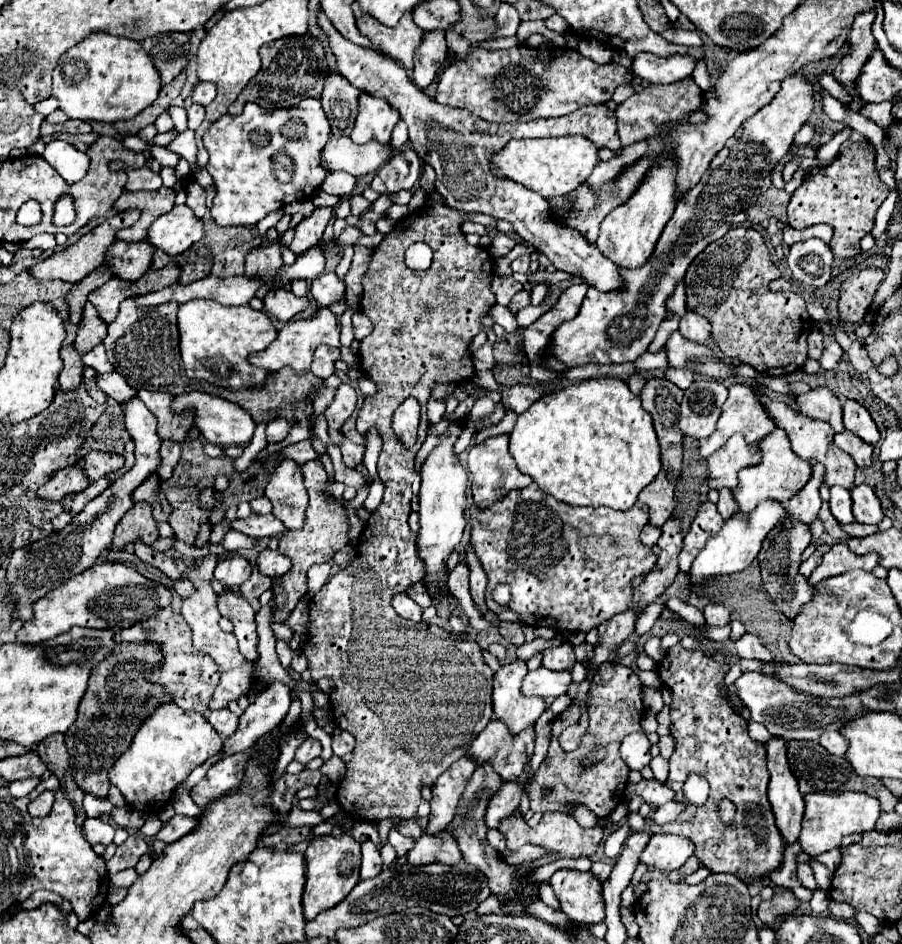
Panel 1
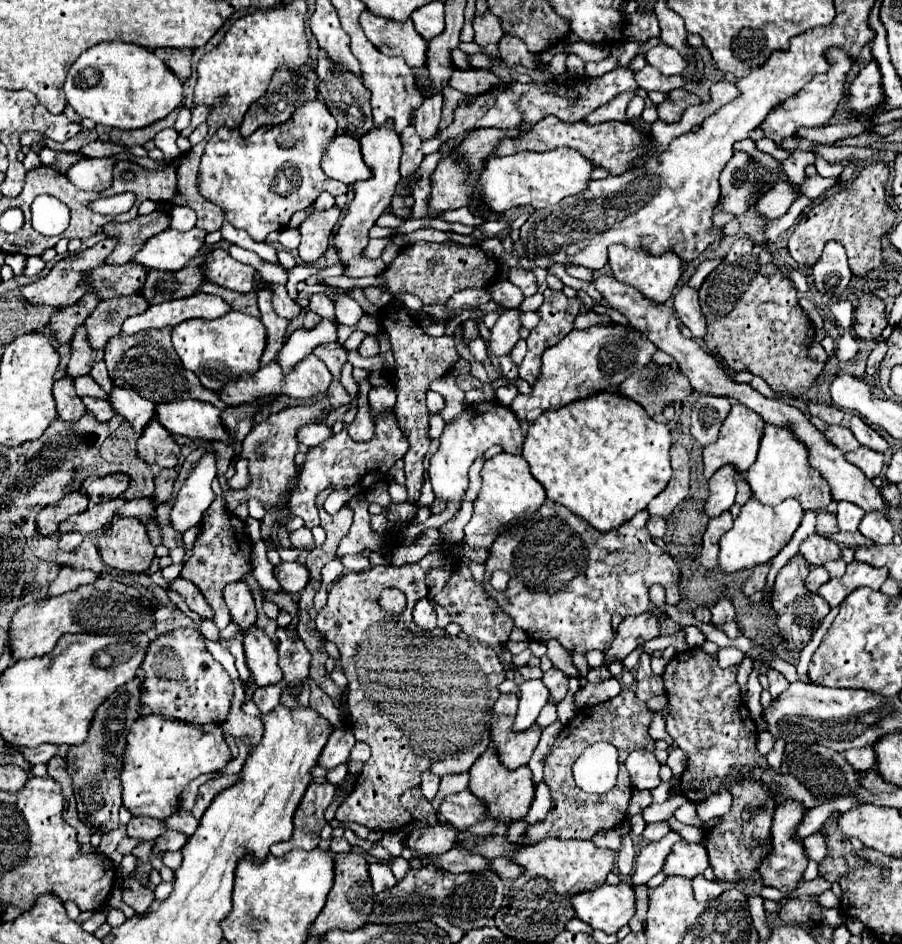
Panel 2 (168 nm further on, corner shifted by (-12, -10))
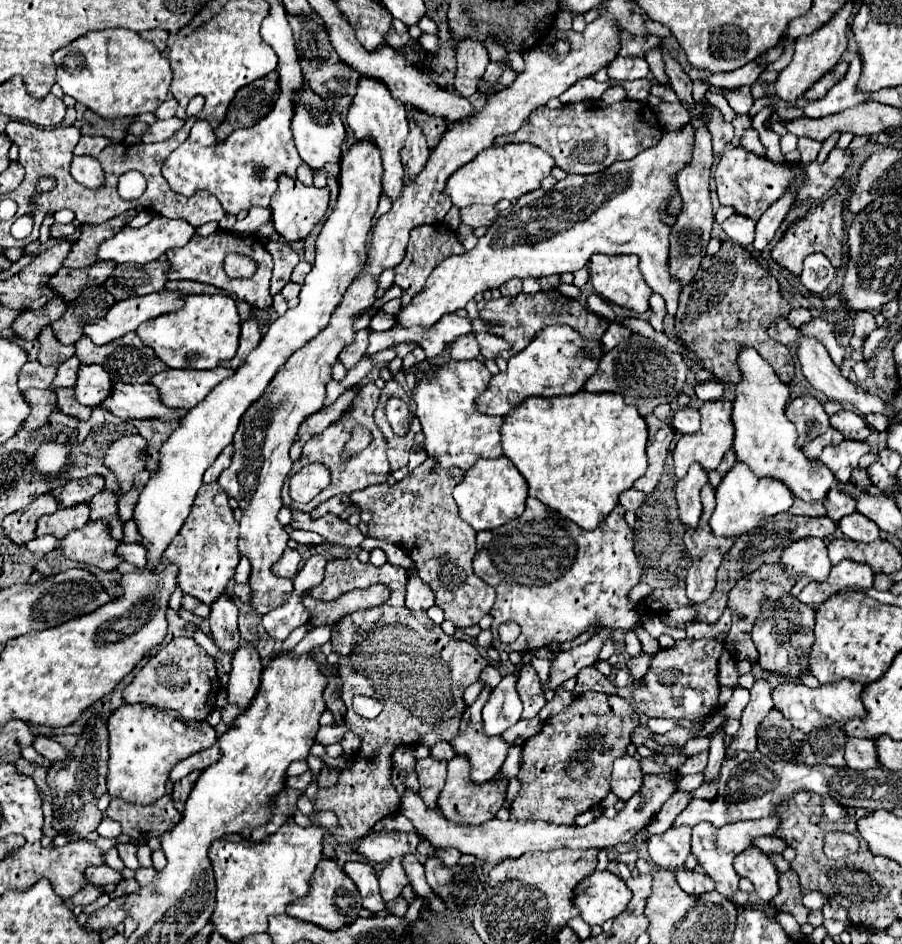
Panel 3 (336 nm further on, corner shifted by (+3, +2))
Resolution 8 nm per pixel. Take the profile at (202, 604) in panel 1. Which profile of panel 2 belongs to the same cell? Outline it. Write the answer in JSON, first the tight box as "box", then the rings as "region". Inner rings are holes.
{"box":[179,496,253,630],"region":[[[217,496],[213,500],[211,508],[203,516],[201,532],[195,540],[193,556],[183,566],[179,578],[185,578],[185,580],[193,582],[201,590],[201,594],[205,596],[209,606],[215,610],[215,626],[221,630],[231,622],[231,616],[229,616],[227,606],[223,602],[223,588],[231,582],[243,580],[245,574],[249,574],[251,570],[253,570],[251,540],[245,532],[245,522],[239,520],[233,512],[229,512],[227,502],[221,496]]]}

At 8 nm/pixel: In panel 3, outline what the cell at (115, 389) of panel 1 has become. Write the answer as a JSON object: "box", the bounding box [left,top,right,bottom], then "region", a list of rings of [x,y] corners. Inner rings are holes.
{"box":[20,360,56,392],"region":[[[38,360],[24,364],[20,370],[20,390],[26,392],[28,388],[50,388],[56,378],[56,368],[42,366]]]}

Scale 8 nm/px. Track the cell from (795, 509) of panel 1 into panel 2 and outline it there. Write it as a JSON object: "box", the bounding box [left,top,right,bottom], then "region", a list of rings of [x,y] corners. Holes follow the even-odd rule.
{"box":[799,534,841,568],"region":[[[811,534],[801,544],[799,556],[803,556],[811,568],[817,568],[829,560],[841,560],[841,548],[821,534]]]}

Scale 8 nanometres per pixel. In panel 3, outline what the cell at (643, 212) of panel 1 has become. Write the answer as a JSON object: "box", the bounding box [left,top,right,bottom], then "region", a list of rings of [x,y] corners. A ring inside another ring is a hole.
{"box":[590,254,652,312],"region":[[[594,254],[590,258],[590,280],[594,284],[594,290],[602,298],[606,298],[618,306],[626,306],[626,308],[632,308],[636,312],[646,312],[648,300],[652,296],[652,288],[642,278],[638,264],[640,264],[640,258],[634,254],[616,254],[616,256]]]}

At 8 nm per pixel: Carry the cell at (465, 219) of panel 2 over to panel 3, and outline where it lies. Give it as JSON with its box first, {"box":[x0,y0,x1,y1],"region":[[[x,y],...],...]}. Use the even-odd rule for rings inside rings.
{"box":[460,204,496,228],"region":[[[472,204],[460,210],[460,218],[464,224],[478,228],[478,226],[490,226],[496,218],[496,208],[494,206],[480,206],[480,204]]]}

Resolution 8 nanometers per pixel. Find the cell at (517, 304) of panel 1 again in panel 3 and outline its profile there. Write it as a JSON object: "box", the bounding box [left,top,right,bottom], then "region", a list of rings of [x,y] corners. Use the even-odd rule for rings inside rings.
{"box":[450,334,480,360],"region":[[[464,334],[458,340],[450,344],[450,356],[454,360],[474,360],[480,356],[480,344],[476,340],[476,334]]]}

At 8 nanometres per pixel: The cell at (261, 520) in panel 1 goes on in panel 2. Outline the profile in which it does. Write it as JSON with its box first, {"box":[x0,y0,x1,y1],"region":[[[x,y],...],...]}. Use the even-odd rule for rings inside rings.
{"box":[291,528,313,550],"region":[[[299,528],[299,530],[295,530],[295,532],[291,532],[291,544],[295,546],[295,548],[305,548],[305,550],[311,550],[313,548],[313,534],[311,534],[311,530],[307,530],[307,528]]]}

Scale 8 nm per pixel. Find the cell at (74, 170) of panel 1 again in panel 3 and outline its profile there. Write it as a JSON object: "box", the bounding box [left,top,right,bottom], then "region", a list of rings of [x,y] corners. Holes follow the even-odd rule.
{"box":[70,156,104,188],"region":[[[74,156],[70,164],[70,174],[76,182],[88,188],[98,188],[100,184],[104,184],[104,172],[94,156]]]}

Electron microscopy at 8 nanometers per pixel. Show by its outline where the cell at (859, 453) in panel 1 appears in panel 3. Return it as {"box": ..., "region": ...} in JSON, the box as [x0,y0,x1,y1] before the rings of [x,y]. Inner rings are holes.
{"box":[820,440,870,482],"region":[[[842,440],[836,446],[824,448],[820,454],[820,462],[824,462],[832,474],[846,482],[852,476],[852,470],[858,466],[858,460],[870,450],[868,442],[858,442],[858,440]]]}

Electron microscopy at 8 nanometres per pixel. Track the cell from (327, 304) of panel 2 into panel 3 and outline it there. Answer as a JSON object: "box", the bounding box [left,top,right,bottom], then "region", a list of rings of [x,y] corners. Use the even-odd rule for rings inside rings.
{"box":[282,282,300,308],"region":[[[290,282],[290,284],[286,284],[284,288],[282,288],[282,296],[286,298],[286,302],[288,302],[288,308],[294,308],[296,304],[298,304],[298,292],[300,292],[300,284],[294,284],[294,282]]]}

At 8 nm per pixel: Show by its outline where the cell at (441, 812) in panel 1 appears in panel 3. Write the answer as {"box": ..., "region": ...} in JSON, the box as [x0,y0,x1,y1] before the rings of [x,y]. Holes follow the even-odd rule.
{"box":[356,830,422,862],"region":[[[380,830],[380,832],[370,832],[366,838],[362,838],[356,850],[372,862],[388,862],[392,858],[414,854],[420,840],[422,836],[418,836],[416,832]]]}

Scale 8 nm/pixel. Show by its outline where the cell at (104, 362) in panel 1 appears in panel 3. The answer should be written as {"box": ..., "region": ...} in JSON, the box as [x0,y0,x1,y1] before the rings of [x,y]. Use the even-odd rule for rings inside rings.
{"box":[52,356,82,390],"region":[[[72,356],[72,358],[68,358],[64,364],[60,364],[60,366],[58,366],[56,384],[52,386],[52,390],[54,390],[54,388],[60,388],[60,386],[72,386],[72,384],[76,384],[80,366],[82,366],[82,362],[78,360],[78,356]]]}

